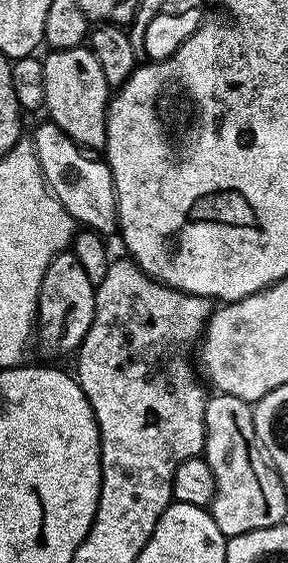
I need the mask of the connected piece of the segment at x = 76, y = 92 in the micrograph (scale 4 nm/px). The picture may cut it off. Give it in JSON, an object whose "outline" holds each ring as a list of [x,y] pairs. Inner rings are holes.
{"outline":[[[87,46],[74,49],[62,49],[61,51],[49,50],[48,56],[43,56],[44,76],[46,77],[46,97],[44,107],[48,111],[47,118],[57,123],[74,142],[85,149],[103,148],[106,141],[106,125],[108,124],[108,105],[110,102],[110,88],[98,65],[98,57]]]}

